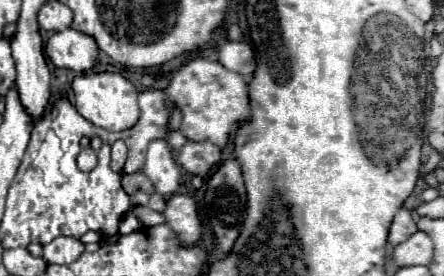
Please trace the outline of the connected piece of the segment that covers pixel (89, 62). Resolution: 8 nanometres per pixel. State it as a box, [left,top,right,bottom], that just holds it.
[45,27,99,73]

